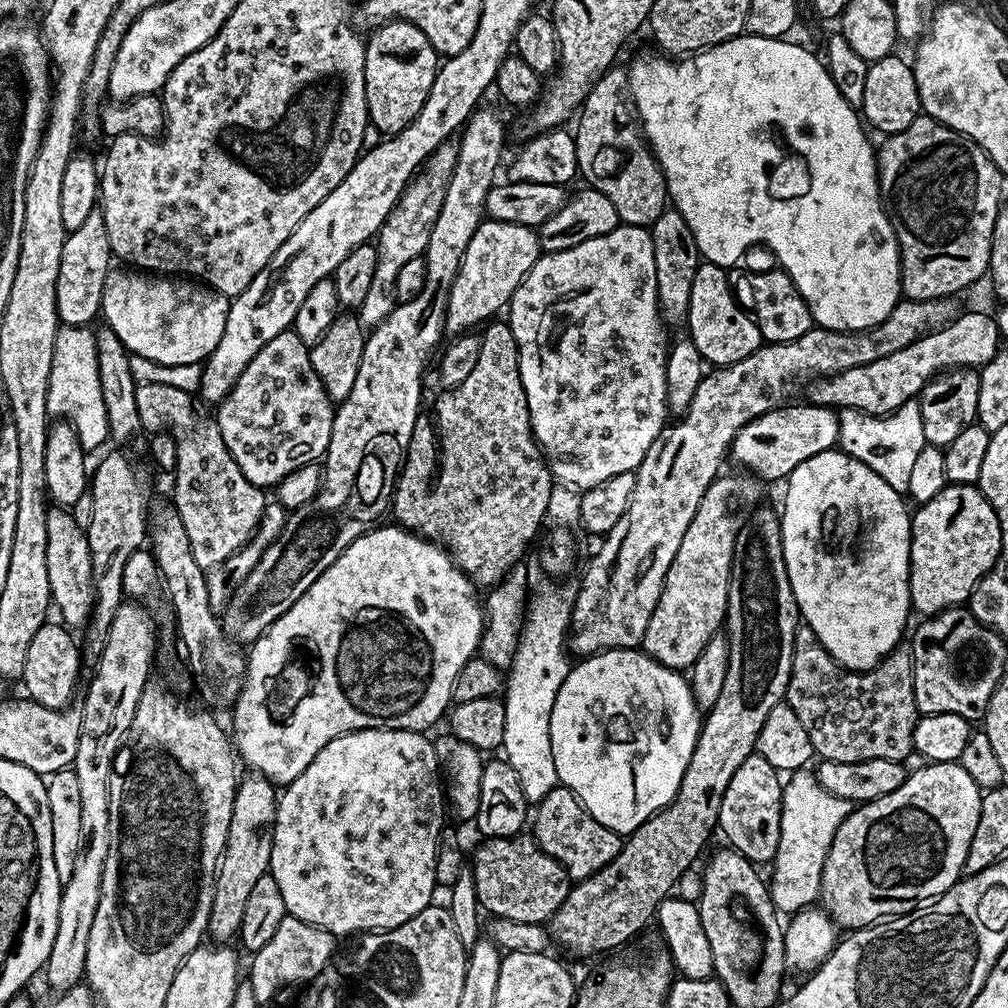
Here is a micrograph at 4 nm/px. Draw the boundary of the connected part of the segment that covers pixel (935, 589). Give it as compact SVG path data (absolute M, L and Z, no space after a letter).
M947 483L930 502L919 505L911 518L910 598L913 609L927 618L963 605L1000 553L1000 527L994 506L990 506L977 485Z

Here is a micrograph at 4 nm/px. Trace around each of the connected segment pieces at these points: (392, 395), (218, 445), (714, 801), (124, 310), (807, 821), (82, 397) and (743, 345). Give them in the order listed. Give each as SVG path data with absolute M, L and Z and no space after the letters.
M484 107L476 108L464 124L463 136L458 140L456 165L442 198L442 210L438 210L438 222L434 222L430 230L430 242L423 254L426 286L422 286L422 294L418 294L418 298L410 298L410 302L405 304L397 303L395 310L367 333L358 378L354 378L354 387L346 399L339 401L332 417L330 446L322 457L318 494L306 506L287 513L282 534L278 534L276 541L264 551L258 566L254 566L254 570L239 584L232 601L222 613L224 633L241 646L252 645L273 622L282 618L282 614L286 614L286 610L290 610L290 606L294 606L294 602L298 602L298 598L302 598L302 594L318 582L320 575L334 566L334 558L338 558L338 554L342 554L354 538L377 527L379 520L376 519L389 511L402 457L414 434L414 422L422 411L420 375L424 372L428 355L435 350L440 336L445 335L444 311L448 305L448 291L450 286L454 286L458 266L466 254L466 246L470 246L470 238L474 238L474 230L478 230L480 221L485 219L486 194L497 183L496 171L504 156L504 120L498 113Z
M158 382L137 383L136 386L141 429L148 434L171 432L176 439L178 462L174 473L176 485L172 488L172 496L176 499L174 507L178 518L182 518L186 538L190 538L194 562L211 570L240 552L251 540L264 513L266 492L254 486L254 482L238 470L238 462L234 462L230 450L226 450L226 442L222 442L215 419L200 420L192 400L193 393L178 386Z
M765 506L757 507L752 513L752 517L746 522L746 526L742 526L742 530L736 535L736 545L734 546L734 558L732 559L732 573L730 574L730 582L728 583L728 615L726 617L726 635L728 637L728 665L726 666L726 682L722 685L722 694L718 694L718 702L714 702L714 706L707 709L706 715L703 717L700 726L700 737L694 746L694 754L690 754L690 766L686 766L686 774L682 774L682 786L678 786L678 794L673 800L668 803L666 808L661 812L656 812L646 822L642 822L642 826L638 826L638 830L634 830L621 843L620 853L615 856L612 861L602 870L598 870L588 880L582 880L573 883L568 889L568 897L566 902L562 902L560 909L552 915L550 921L550 936L553 941L556 940L568 952L577 952L580 956L588 956L591 952L608 952L611 948L620 948L627 940L632 940L644 927L648 924L648 919L657 915L661 902L669 899L672 887L683 878L688 872L688 867L695 862L700 856L700 851L708 844L708 839L712 836L712 831L717 831L720 822L720 811L722 810L722 794L726 794L726 786L730 786L730 778L734 778L734 770L738 770L738 766L742 766L742 762L746 762L748 756L756 752L756 743L758 742L758 734L762 730L762 722L766 722L766 714L770 714L770 710L774 710L774 706L778 706L788 695L788 683L792 677L792 655L794 654L794 634L797 628L801 627L802 621L800 611L794 602L794 590L790 590L790 578L786 574L786 558L782 550L782 530L780 529L780 516L772 508L764 508Z
M147 270L116 271L108 273L100 307L105 313L120 315L120 340L131 355L170 367L200 364L222 342L229 297L192 278L173 278Z
M801 770L793 772L783 781L782 802L780 803L780 841L776 851L776 859L771 865L770 891L772 901L777 912L781 914L795 914L803 908L811 908L820 900L820 883L822 870L826 866L826 854L830 854L830 846L834 842L834 834L838 834L838 826L849 816L854 807L852 801L838 798L826 790L816 781L811 771Z
M61 327L54 342L54 362L50 366L48 415L72 425L80 445L86 450L109 443L106 401L102 399L102 382L98 378L98 346L91 327Z
M702 262L694 274L694 287L690 289L690 306L686 321L687 335L698 348L704 362L712 366L727 366L742 362L754 354L762 341L756 321L740 307L736 294L732 291L729 273L717 264Z

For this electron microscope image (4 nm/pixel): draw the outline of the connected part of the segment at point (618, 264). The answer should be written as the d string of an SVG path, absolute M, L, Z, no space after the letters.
M620 223L617 228L610 230L610 234L602 234L598 238L590 238L586 242L578 242L578 246L570 246L561 252L544 252L539 260L534 262L534 266L524 276L524 281L518 286L518 290L514 290L512 295L512 303L506 309L506 323L512 328L514 334L514 342L518 346L518 370L522 378L522 390L526 390L526 406L530 410L530 426L532 433L536 439L536 443L540 445L540 451L544 453L544 463L552 471L552 479L557 485L564 485L568 488L576 489L583 494L588 492L594 486L602 486L602 482L606 482L610 478L614 478L614 474L626 474L627 472L635 472L636 468L642 462L642 458L646 458L646 450L650 450L650 446L654 446L654 438L658 438L658 434L669 423L670 413L667 406L667 384L666 384L666 368L669 352L669 341L664 341L664 331L666 325L660 314L660 303L658 302L658 274L654 266L654 242L652 234L648 228L639 228L633 224Z

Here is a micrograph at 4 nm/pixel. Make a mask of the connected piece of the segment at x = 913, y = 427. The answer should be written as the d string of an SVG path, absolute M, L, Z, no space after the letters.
M919 399L906 402L888 416L868 416L853 408L845 408L839 413L839 417L839 451L870 466L870 470L874 470L874 474L878 474L882 482L890 482L896 492L907 493L914 461L926 446Z

